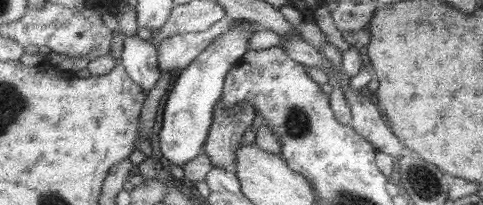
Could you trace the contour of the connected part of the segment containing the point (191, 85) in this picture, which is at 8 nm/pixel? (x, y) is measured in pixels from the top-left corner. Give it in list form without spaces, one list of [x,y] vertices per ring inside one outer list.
[[[239,20],[235,28],[221,36],[174,80],[159,132],[161,153],[166,164],[184,168],[188,162],[195,160],[205,150],[206,140],[214,124],[216,106],[223,98],[228,71],[249,53],[248,43],[253,33],[250,23],[252,22],[248,20],[248,27],[246,27],[246,20]]]

